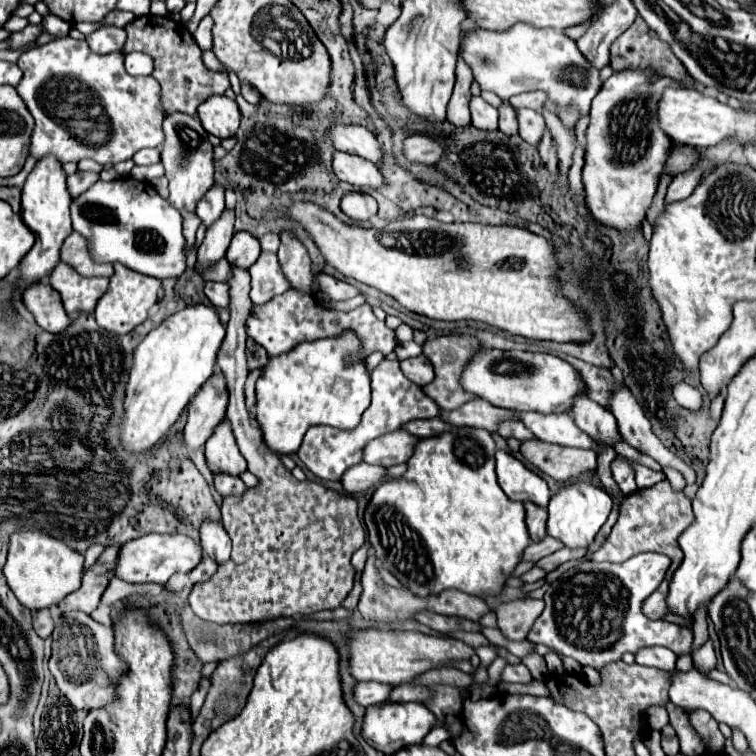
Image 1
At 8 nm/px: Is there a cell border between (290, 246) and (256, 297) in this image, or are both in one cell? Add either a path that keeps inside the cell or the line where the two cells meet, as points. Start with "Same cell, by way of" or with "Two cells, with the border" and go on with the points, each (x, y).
Two cells, with the border (277, 254), (281, 271), (283, 272), (283, 275), (287, 278), (289, 287)

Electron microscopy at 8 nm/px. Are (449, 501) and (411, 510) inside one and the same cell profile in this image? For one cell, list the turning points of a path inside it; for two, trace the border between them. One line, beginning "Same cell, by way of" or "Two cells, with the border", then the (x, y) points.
Same cell, by way of (430, 509)

